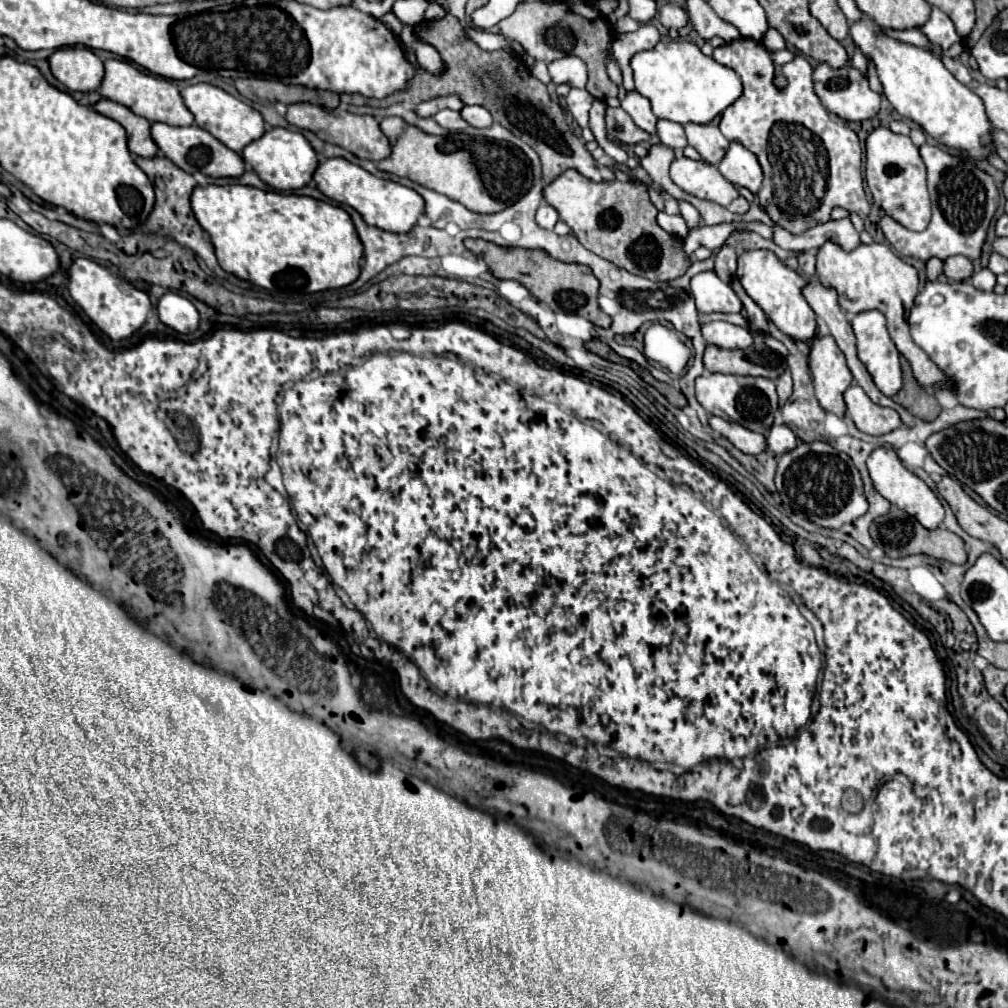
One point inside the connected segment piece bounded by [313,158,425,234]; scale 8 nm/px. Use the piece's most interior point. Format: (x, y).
(382, 203)

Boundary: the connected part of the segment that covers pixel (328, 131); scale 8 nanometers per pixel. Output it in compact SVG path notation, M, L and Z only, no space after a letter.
M291 104L287 106L287 114L285 114L287 122L303 128L303 130L311 130L315 132L323 142L329 144L337 144L341 148L345 148L347 152L355 154L357 158L365 158L365 160L373 160L373 162L381 162L383 158L387 158L391 154L391 146L389 140L385 138L385 134L379 128L379 122L373 116L357 116L357 114L349 114L343 112L343 116L335 116L333 112L319 108L315 104Z

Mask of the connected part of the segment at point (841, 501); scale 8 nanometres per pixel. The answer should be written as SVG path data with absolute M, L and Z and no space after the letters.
M799 442L791 452L777 458L775 486L781 506L791 512L801 512L817 528L841 528L857 520L869 508L859 470L845 452L837 452L827 442Z

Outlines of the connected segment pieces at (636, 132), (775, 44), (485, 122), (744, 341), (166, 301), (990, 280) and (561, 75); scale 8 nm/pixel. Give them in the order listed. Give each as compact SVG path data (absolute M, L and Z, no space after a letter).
M607 108L605 128L607 128L607 138L613 142L633 146L633 144L641 144L649 140L649 134L637 128L631 116L623 108Z
M769 28L767 30L767 36L763 36L763 46L769 50L769 52L777 52L777 50L783 50L785 48L785 40L783 40L783 36L779 36L779 32L775 32L773 28Z
M463 106L459 114L473 128L489 128L493 124L491 114L483 106Z
M709 322L701 326L701 334L707 344L719 348L749 348L753 344L753 336L747 328L729 324L729 322Z
M167 292L165 296L161 296L157 304L157 312L159 312L159 320L165 326L177 330L179 334L195 332L199 326L199 312L185 296L177 292Z
M983 268L983 270L979 270L979 272L975 272L971 278L971 284L977 288L977 290L993 290L993 286L995 286L995 274L989 270L989 268Z
M565 56L549 64L549 74L555 84L569 84L575 88L585 88L587 66L577 56Z

